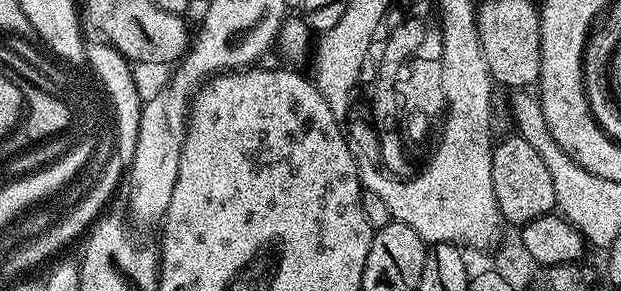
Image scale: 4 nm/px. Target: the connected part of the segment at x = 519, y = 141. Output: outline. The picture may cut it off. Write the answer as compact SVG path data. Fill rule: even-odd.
M518 136L496 141L491 151L491 171L493 172L493 192L497 196L497 208L504 223L511 222L516 228L522 228L533 220L552 213L555 210L553 176L541 160L538 145Z

